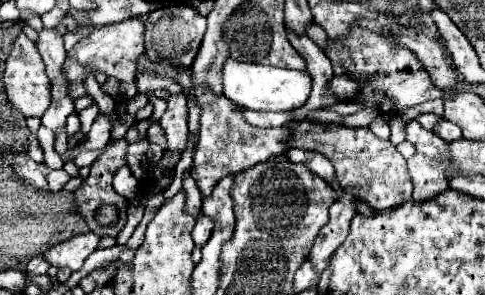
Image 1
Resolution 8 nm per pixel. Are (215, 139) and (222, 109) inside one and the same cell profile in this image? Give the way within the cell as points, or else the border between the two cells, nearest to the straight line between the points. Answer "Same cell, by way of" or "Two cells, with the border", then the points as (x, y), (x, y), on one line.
Same cell, by way of (221, 125)

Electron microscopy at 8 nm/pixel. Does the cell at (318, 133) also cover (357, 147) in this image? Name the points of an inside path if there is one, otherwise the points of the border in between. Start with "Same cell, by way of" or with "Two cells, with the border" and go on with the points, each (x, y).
Same cell, by way of (339, 136)

